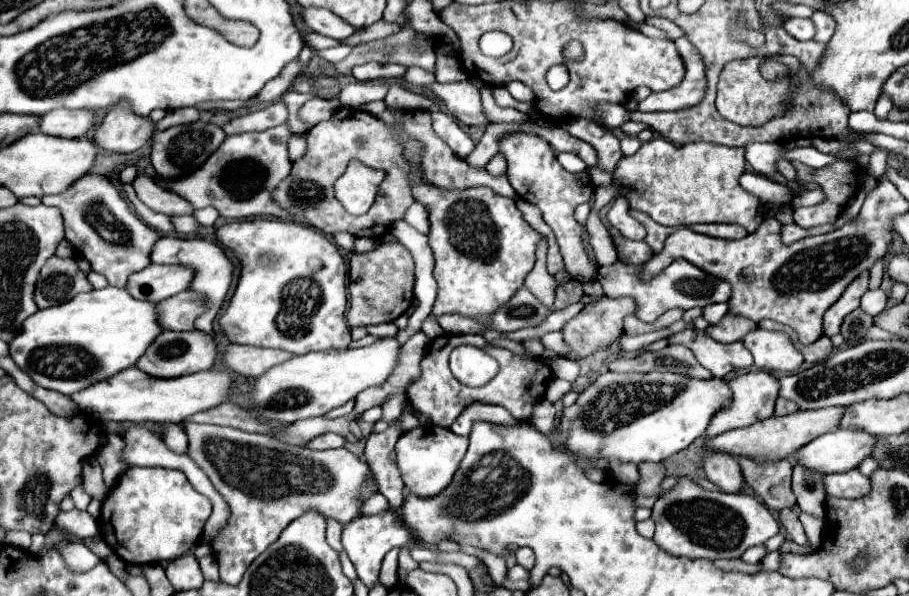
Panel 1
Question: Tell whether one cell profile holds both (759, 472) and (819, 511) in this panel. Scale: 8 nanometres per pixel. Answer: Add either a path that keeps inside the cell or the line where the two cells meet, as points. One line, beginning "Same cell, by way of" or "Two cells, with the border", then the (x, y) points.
Two cells, with the border (794, 465), (793, 475), (791, 478), (791, 490), (792, 493), (795, 495), (796, 504)

